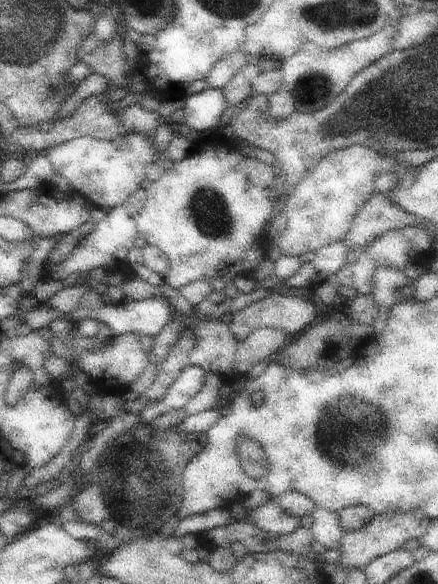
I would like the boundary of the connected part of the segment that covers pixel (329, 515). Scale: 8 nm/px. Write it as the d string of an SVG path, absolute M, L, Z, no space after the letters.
M316 506L314 512L310 514L312 518L312 536L314 536L314 544L316 548L322 550L332 550L332 548L340 548L340 542L346 534L346 530L340 524L340 516L338 512L330 512L322 506Z

